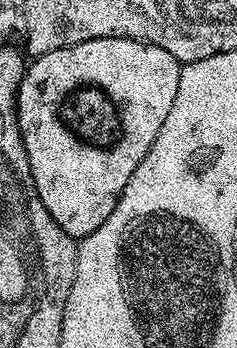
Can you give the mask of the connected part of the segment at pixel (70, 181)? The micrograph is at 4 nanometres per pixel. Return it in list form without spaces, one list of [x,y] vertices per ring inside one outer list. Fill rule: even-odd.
[[[94,38],[90,42],[78,42],[74,46],[66,46],[58,50],[41,52],[36,60],[27,65],[24,77],[16,91],[16,117],[22,134],[22,142],[26,146],[26,158],[30,158],[30,174],[34,174],[34,186],[38,190],[38,198],[42,198],[42,206],[50,210],[50,216],[66,234],[74,238],[83,238],[98,230],[106,218],[110,218],[110,210],[118,202],[120,192],[130,182],[130,174],[138,170],[138,162],[146,158],[150,146],[154,146],[154,138],[158,138],[158,130],[162,130],[162,122],[166,122],[166,114],[170,114],[170,106],[174,106],[174,94],[178,94],[178,78],[180,77],[181,63],[174,58],[174,54],[166,54],[153,44],[146,44],[143,40],[130,38]]]

